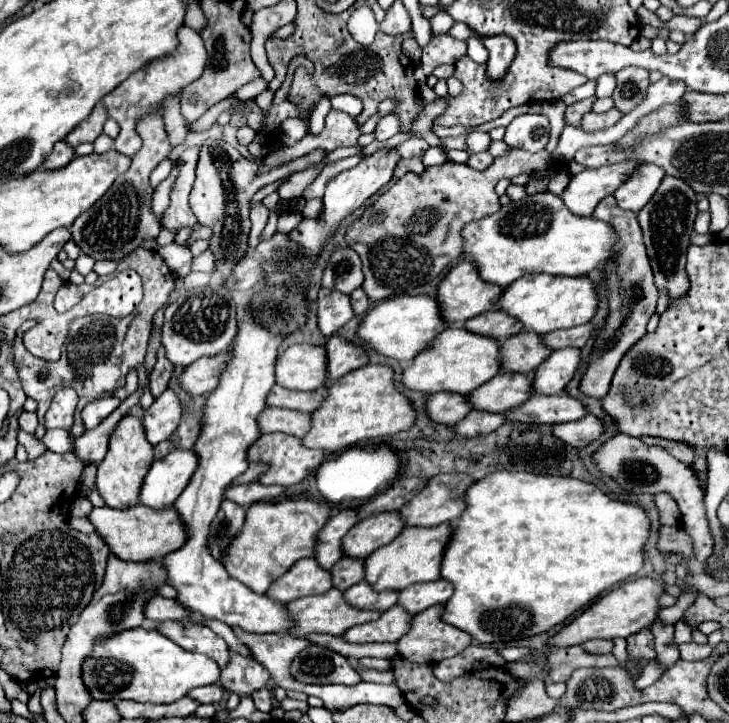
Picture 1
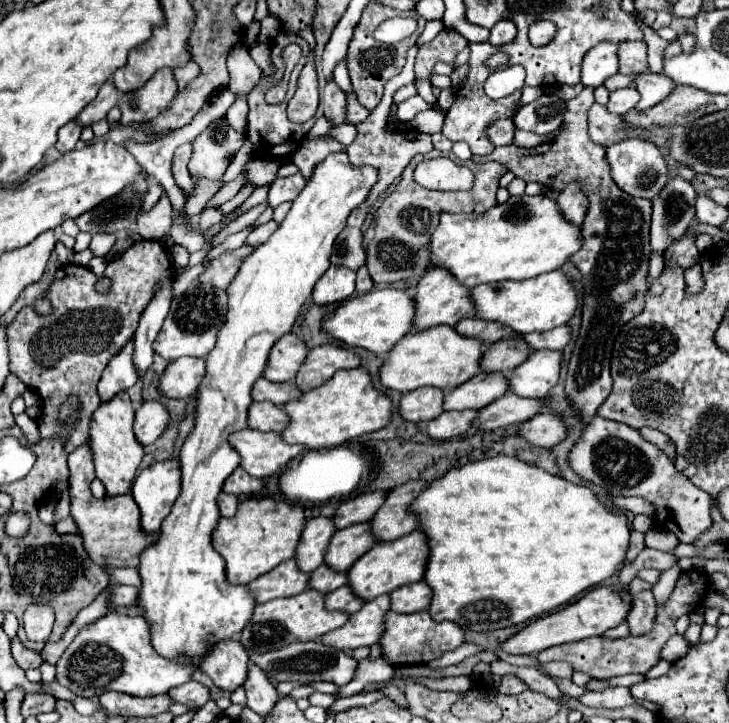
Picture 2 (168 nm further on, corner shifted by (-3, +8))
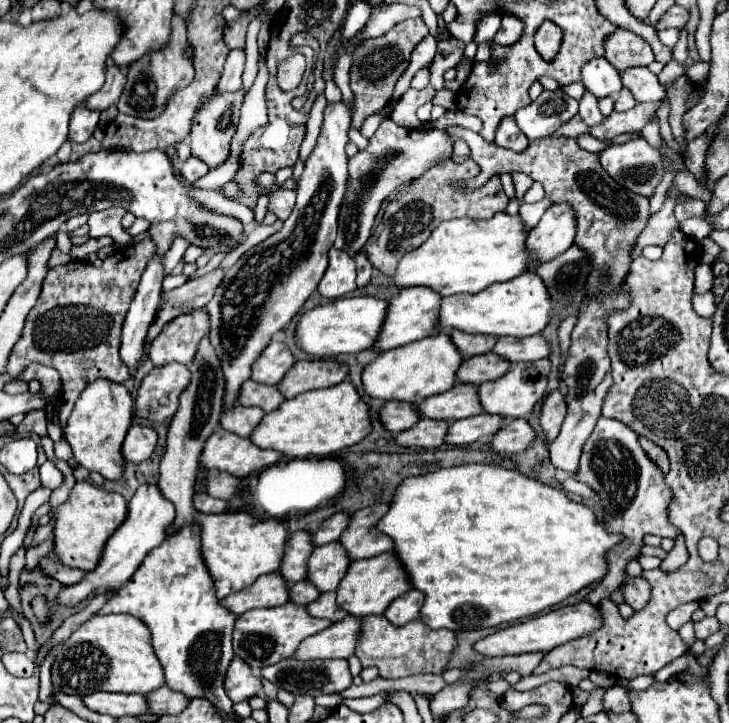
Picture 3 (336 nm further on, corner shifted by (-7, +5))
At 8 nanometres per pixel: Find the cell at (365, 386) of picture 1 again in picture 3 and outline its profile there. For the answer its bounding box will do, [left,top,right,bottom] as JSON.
[250,380,372,458]

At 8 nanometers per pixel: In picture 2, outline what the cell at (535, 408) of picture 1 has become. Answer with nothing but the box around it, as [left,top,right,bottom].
[472,393,544,431]

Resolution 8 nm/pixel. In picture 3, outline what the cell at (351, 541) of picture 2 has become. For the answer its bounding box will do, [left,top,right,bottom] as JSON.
[308,542,352,592]

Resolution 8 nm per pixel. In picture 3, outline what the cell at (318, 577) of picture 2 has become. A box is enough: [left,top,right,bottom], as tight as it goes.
[290,580,320,604]

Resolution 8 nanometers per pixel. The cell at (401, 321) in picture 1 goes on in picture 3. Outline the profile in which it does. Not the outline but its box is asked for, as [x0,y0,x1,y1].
[296,296,388,358]

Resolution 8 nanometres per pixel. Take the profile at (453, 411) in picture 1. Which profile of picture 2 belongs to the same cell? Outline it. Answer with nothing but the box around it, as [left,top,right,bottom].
[400,387,444,423]

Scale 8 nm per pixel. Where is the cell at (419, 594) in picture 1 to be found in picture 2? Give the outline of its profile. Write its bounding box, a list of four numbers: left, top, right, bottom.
[390,581,432,615]

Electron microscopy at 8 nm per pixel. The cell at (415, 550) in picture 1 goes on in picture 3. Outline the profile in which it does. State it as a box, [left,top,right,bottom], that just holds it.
[336,552,412,616]

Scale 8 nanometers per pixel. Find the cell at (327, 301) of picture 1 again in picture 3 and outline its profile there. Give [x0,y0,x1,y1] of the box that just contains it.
[318,248,356,300]

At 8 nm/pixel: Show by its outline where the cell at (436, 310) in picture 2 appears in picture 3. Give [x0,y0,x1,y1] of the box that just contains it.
[374,286,442,350]

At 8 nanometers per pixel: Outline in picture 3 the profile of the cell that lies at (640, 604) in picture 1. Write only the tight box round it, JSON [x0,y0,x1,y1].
[474,602,602,656]

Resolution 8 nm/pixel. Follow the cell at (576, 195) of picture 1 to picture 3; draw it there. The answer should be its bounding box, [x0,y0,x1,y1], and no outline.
[528,202,578,262]

